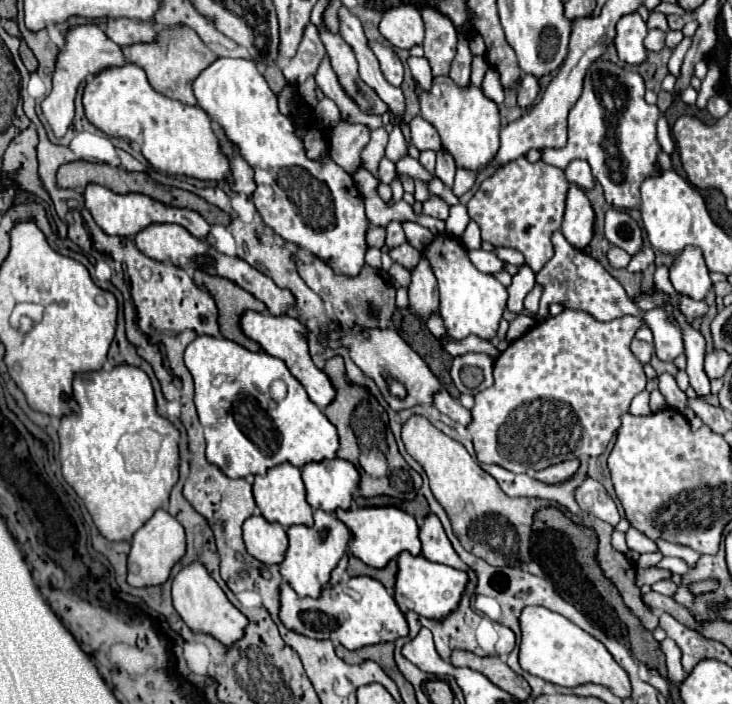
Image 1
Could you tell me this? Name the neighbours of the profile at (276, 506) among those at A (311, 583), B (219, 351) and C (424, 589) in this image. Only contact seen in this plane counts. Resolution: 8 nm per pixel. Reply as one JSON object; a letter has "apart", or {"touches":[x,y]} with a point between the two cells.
{"A":{"touches":[304,524]},"B":{"touches":[277,465]},"C":"apart"}

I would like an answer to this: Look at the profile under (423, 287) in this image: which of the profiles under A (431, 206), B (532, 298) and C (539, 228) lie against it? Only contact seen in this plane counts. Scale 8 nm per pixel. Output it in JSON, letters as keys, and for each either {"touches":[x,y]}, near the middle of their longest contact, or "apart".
{"A":"apart","B":"apart","C":"apart"}

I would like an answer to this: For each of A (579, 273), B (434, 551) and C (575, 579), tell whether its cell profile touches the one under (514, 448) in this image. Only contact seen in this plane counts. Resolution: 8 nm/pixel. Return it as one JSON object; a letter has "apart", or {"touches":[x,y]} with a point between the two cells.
{"A":{"touches":[598,320]},"B":"apart","C":"apart"}

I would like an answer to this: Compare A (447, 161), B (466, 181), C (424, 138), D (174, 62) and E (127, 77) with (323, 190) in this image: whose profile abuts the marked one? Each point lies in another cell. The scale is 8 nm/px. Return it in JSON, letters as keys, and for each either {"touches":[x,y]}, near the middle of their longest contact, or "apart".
{"A":"apart","B":"apart","C":"apart","D":{"touches":[196,77]},"E":{"touches":[205,112]}}

